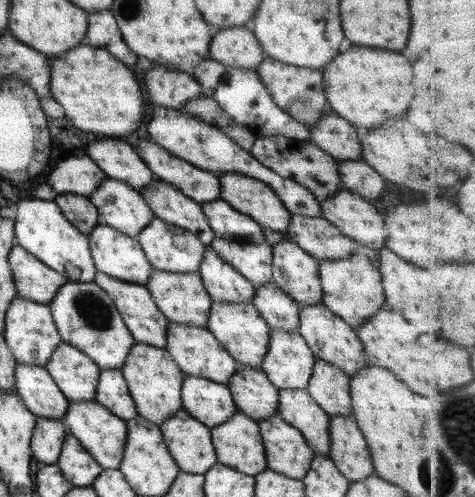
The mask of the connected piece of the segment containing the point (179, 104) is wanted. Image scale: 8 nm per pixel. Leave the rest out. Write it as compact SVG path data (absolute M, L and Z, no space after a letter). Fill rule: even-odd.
M154 63L144 73L143 86L154 106L173 111L181 112L187 101L202 96L199 83L191 76Z

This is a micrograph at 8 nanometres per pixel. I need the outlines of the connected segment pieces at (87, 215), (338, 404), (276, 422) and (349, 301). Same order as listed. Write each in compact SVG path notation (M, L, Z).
M65 193L56 196L52 201L79 232L86 236L92 233L97 225L98 214L88 198Z
M315 358L307 394L328 417L351 416L350 377L336 366Z
M277 413L267 420L259 420L257 424L267 468L301 481L307 474L314 456L303 435L283 421Z
M319 260L318 275L322 290L322 304L329 312L335 314L351 328L356 330L365 324L379 308L383 306L383 289L381 288L381 278L379 272L366 262L357 264L359 270L355 268L353 276L349 270L345 270L345 260Z

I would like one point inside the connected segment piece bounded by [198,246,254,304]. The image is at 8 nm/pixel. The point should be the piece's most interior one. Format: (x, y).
(224, 285)

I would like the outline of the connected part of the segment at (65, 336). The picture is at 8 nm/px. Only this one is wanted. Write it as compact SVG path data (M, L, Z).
M94 282L62 284L48 307L53 324L65 344L82 351L100 370L123 366L129 349L136 342L125 328L113 301Z

